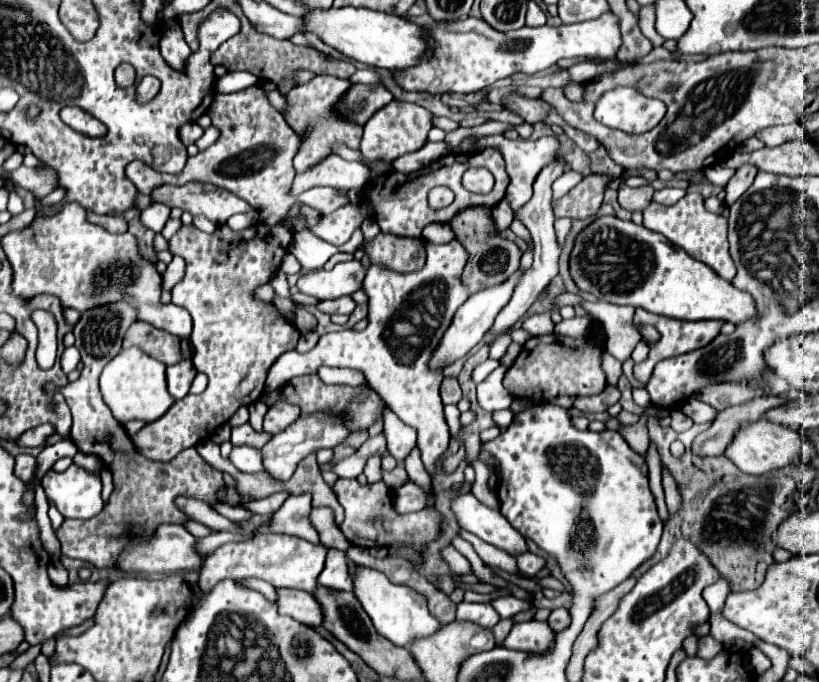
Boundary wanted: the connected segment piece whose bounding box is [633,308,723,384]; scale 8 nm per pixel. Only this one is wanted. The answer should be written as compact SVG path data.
M637 308L635 316L633 316L633 322L645 322L647 326L653 326L657 332L659 332L659 340L657 342L651 342L649 344L649 356L641 362L641 364L635 364L635 378L643 384L647 384L647 380L651 378L653 374L653 368L657 362L665 360L665 358L671 358L671 356L681 356L681 354L687 354L687 352L693 352L701 346L707 346L721 330L723 322L721 320L697 320L697 322L685 322L685 320L675 320L675 318L665 318L665 316L655 316L651 312L645 312L641 308Z

